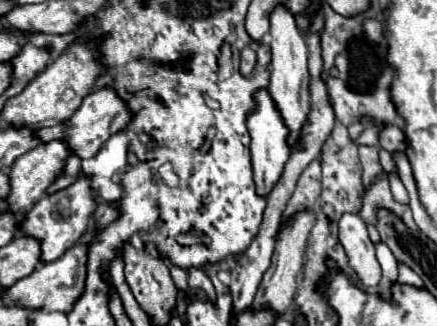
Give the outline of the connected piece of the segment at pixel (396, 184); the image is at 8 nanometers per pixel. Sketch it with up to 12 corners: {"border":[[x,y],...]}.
{"border":[[393,172],[389,174],[391,192],[401,204],[409,202],[401,178]]}

